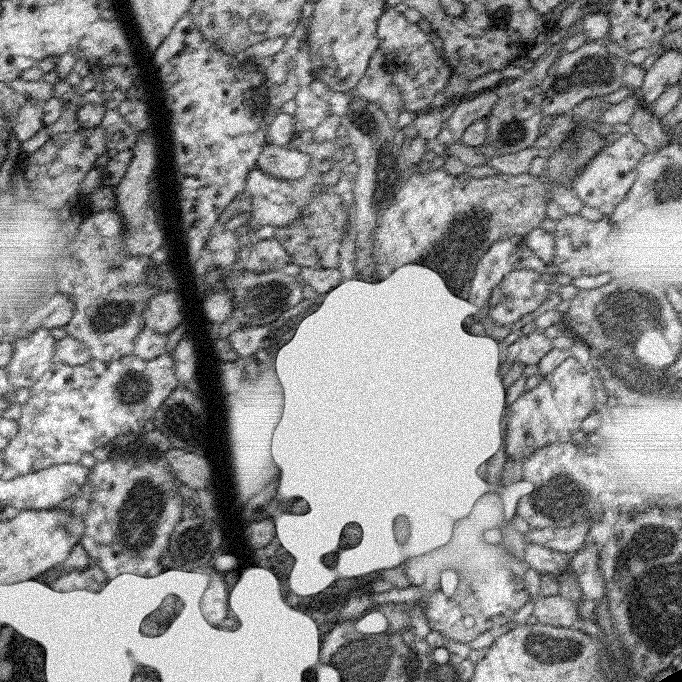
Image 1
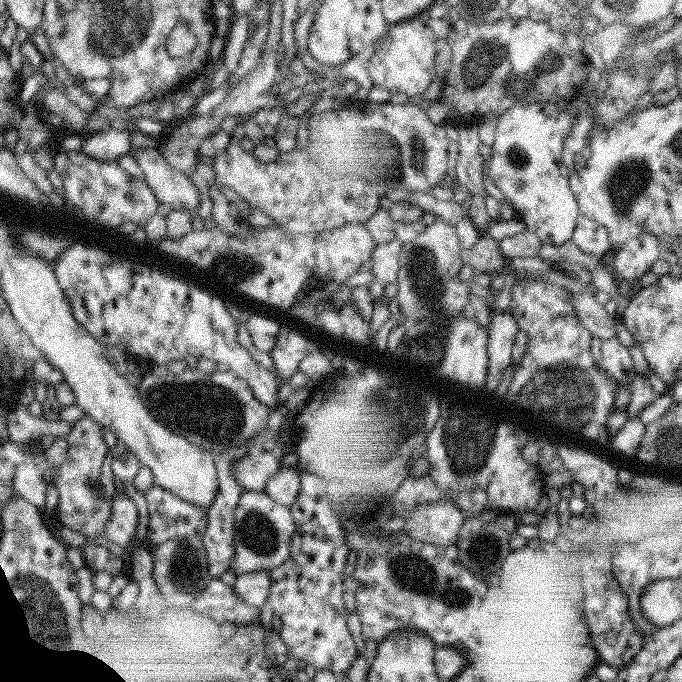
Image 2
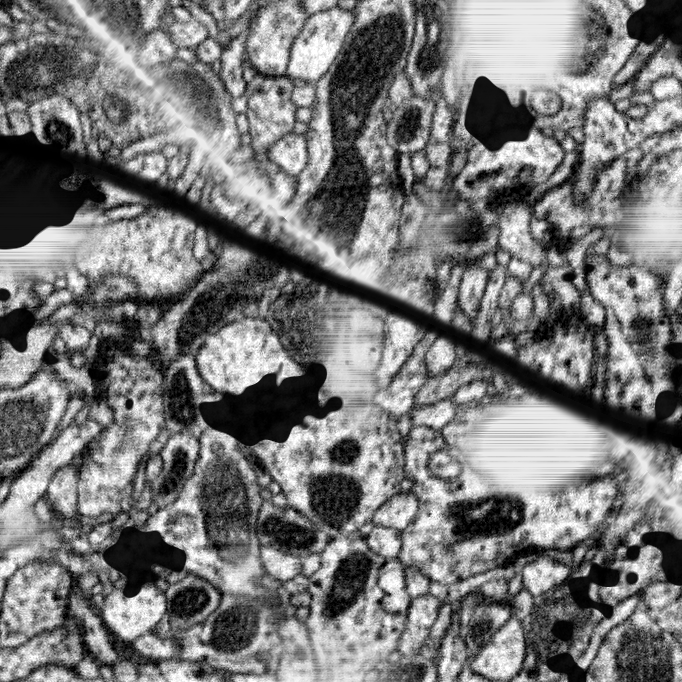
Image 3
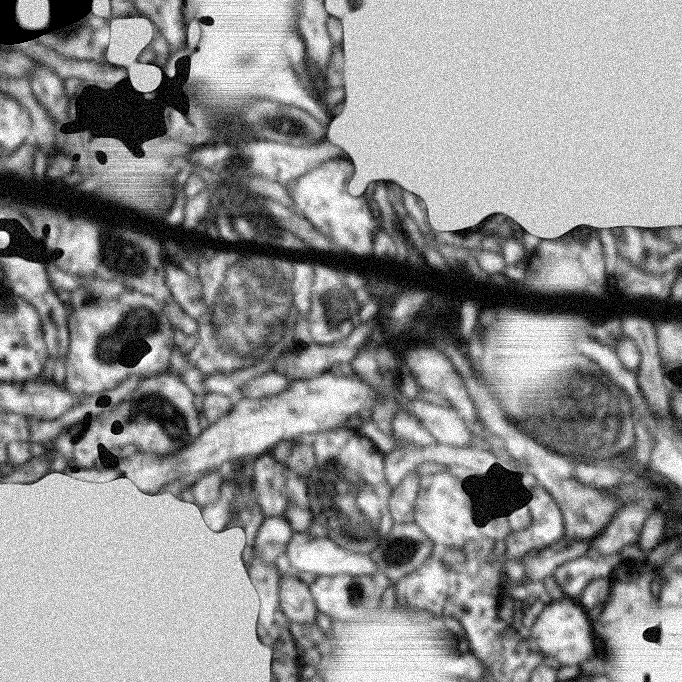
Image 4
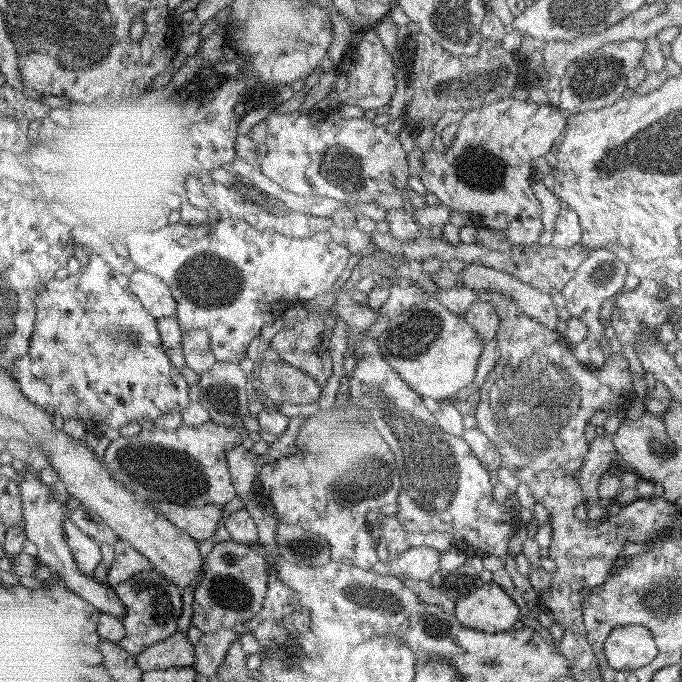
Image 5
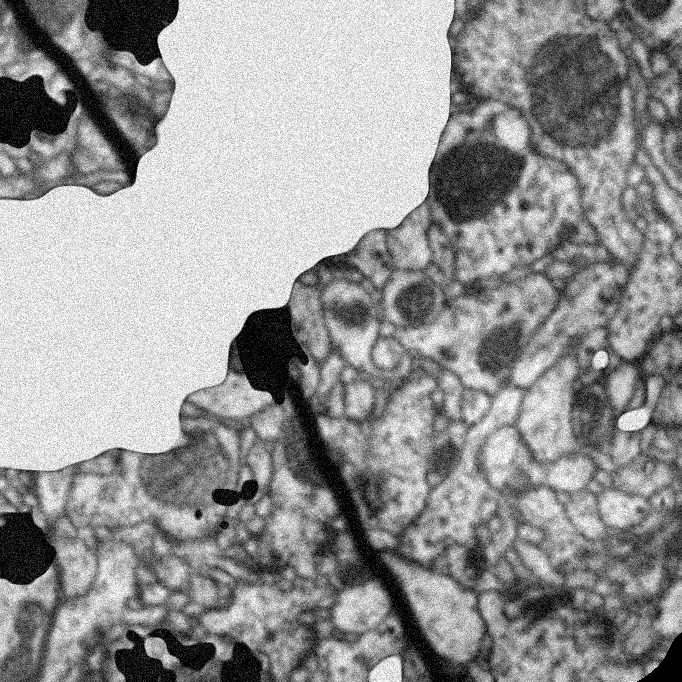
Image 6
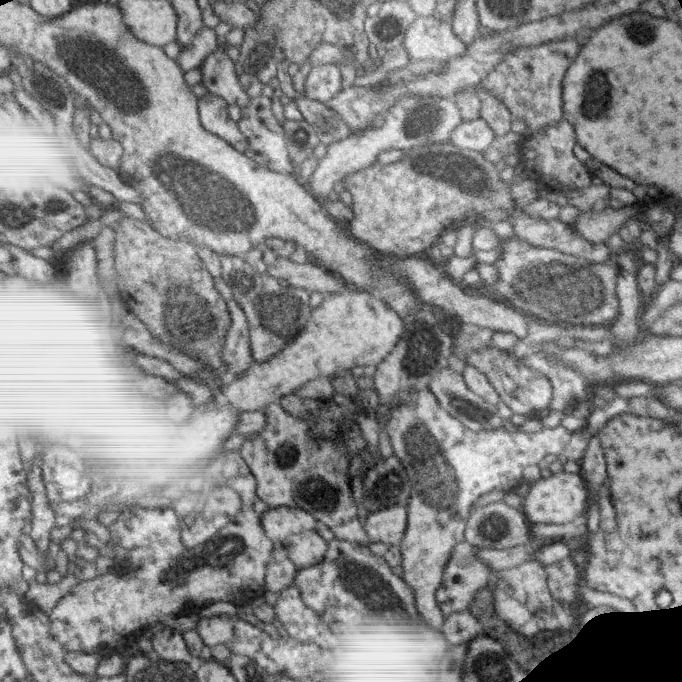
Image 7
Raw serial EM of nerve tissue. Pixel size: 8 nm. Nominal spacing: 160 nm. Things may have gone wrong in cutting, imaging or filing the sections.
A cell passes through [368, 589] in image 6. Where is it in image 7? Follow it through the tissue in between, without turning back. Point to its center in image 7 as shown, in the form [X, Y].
[558, 500]

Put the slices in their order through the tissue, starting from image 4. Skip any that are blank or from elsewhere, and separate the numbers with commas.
4, 7, 3, 1, 2, 5, 6

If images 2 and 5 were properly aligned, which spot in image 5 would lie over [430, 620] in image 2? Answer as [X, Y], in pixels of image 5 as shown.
[402, 649]

